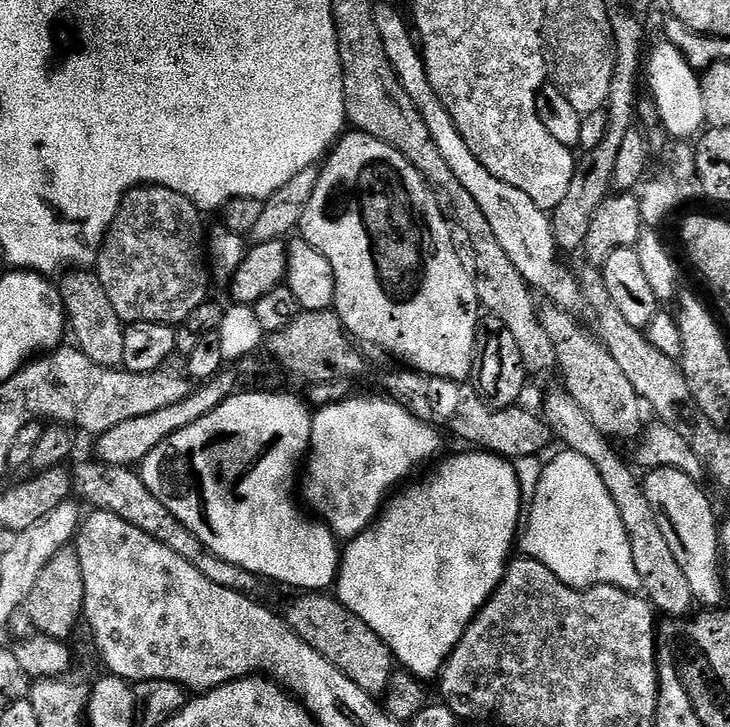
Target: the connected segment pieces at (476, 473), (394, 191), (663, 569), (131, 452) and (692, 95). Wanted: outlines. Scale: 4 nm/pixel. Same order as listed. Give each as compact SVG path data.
M483 450L464 451L468 452L462 453L461 456L450 457L445 464L437 463L431 469L431 471L433 470L432 476L426 477L425 480L417 479L415 482L401 487L387 501L386 507L376 517L372 527L365 530L362 535L347 541L340 558L340 574L337 576L334 585L336 599L345 604L354 614L358 614L358 618L362 618L362 622L366 622L366 626L370 626L370 630L374 630L374 634L378 634L378 638L382 638L382 642L386 642L386 646L398 661L399 667L411 672L413 676L425 682L435 681L444 671L444 664L450 658L452 651L458 646L460 639L463 638L464 631L472 625L474 617L480 613L485 602L495 594L496 587L502 582L514 556L512 547L515 544L517 547L518 544L518 533L522 528L522 513L526 508L526 501L520 489L519 478L513 461L505 460L502 456L495 456L493 452Z
M352 130L341 135L323 161L318 186L314 186L310 202L306 202L306 210L302 214L298 232L304 241L314 246L314 250L318 250L318 254L322 254L322 258L326 258L326 262L330 262L330 270L334 270L336 287L334 311L336 317L343 322L349 336L360 342L365 340L366 343L373 344L374 347L381 348L382 351L389 352L400 360L405 360L408 363L405 365L409 369L418 372L461 382L467 381L469 379L467 376L471 372L473 375L478 364L478 337L481 335L480 316L482 317L482 305L478 298L478 290L474 290L474 278L468 273L466 266L462 266L462 258L456 253L457 241L454 239L454 233L448 227L448 219L442 214L427 182L422 178L422 174L418 174L418 170L414 170L414 166L410 166L410 162L406 162L406 158L402 158L402 154L398 154L398 150L394 150L394 146L386 146L386 142L365 132Z
M566 390L552 392L544 400L542 415L550 426L553 437L561 440L563 447L569 452L582 454L582 458L590 458L594 462L594 468L598 474L602 474L602 482L606 482L606 490L610 490L610 496L614 498L614 504L618 506L618 512L622 514L622 524L626 526L626 534L630 538L630 548L634 554L634 566L638 566L638 576L643 595L657 613L668 618L684 618L693 611L694 601L690 590L690 581L686 573L678 567L670 545L662 535L662 529L658 527L658 517L650 506L650 502L644 493L644 485L641 477L632 473L633 465L623 460L610 443L609 437L594 426L590 414L578 406L570 393Z
M221 370L213 380L203 381L201 390L193 391L178 406L166 406L166 410L154 410L154 414L141 414L139 418L130 418L130 422L121 422L119 426L114 426L114 430L106 430L95 441L98 460L110 466L122 466L132 468L143 464L145 458L151 454L170 434L178 434L178 430L186 430L186 426L194 426L198 418L206 418L222 402L229 400L237 391L236 376L229 370Z
M667 40L661 41L646 60L646 86L650 88L656 110L667 132L674 140L690 140L697 137L706 126L706 110L697 69L686 62L680 50Z

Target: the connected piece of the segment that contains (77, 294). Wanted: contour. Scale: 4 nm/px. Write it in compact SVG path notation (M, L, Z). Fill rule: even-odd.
M72 270L63 277L62 295L66 320L70 327L70 336L74 339L75 347L80 349L90 362L98 362L98 366L120 368L124 359L122 354L126 343L124 329L126 323L114 310L113 303L102 290L102 282L92 270ZM68 276L68 277L67 277Z

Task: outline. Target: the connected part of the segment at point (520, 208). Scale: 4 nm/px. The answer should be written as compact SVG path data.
M380 2L374 10L374 22L378 22L378 34L382 34L386 58L390 58L390 66L394 66L394 72L402 82L402 90L406 90L406 94L410 94L410 102L418 106L418 114L422 114L422 122L426 122L426 127L430 129L430 135L438 145L442 158L446 158L450 170L454 170L457 175L458 182L466 186L474 202L478 202L482 214L486 214L486 222L490 222L494 238L498 238L498 243L502 250L506 250L510 262L514 262L518 274L522 274L525 282L537 293L545 292L543 295L547 299L562 308L575 309L575 304L579 305L582 300L580 282L574 272L564 268L563 262L559 260L561 257L558 255L549 213L539 208L528 195L522 194L522 190L514 190L514 186L502 182L502 178L494 178L494 174L490 174L490 170L486 170L486 166L482 166L482 162L474 158L474 150L470 150L462 134L458 134L458 126L454 126L450 110L442 106L442 98L438 98L438 94L434 94L434 86L430 86L430 78L424 65L424 53L409 21L408 24L404 21L403 14L398 9Z

